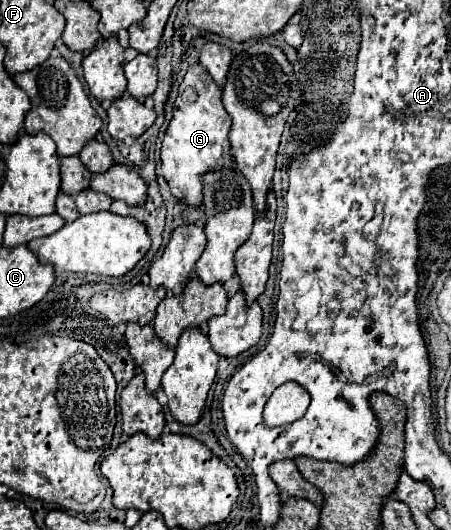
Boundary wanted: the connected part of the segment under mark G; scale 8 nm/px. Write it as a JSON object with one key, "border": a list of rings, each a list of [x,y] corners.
{"border":[[[201,64],[191,66],[179,88],[179,96],[173,106],[173,118],[161,146],[163,176],[171,188],[171,194],[177,200],[189,206],[201,206],[203,174],[215,168],[233,166],[227,138],[229,128],[231,120],[221,104],[221,88],[213,84],[213,78],[205,72]]]}

